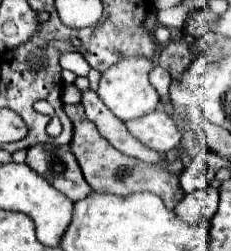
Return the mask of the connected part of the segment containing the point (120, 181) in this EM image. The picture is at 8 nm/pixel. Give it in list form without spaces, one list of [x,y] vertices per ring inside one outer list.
[[[63,105],[67,117],[73,123],[73,139],[71,139],[71,151],[77,157],[81,171],[85,175],[85,181],[89,183],[89,187],[97,193],[115,193],[115,195],[129,195],[133,191],[151,191],[157,193],[167,209],[173,209],[181,199],[183,199],[183,191],[179,187],[179,177],[175,173],[169,173],[165,163],[173,163],[175,157],[181,155],[181,149],[171,149],[169,153],[163,153],[163,163],[151,165],[151,163],[143,163],[137,161],[135,157],[129,157],[121,151],[117,151],[113,145],[109,145],[109,141],[97,131],[97,127],[87,119],[83,105]]]

